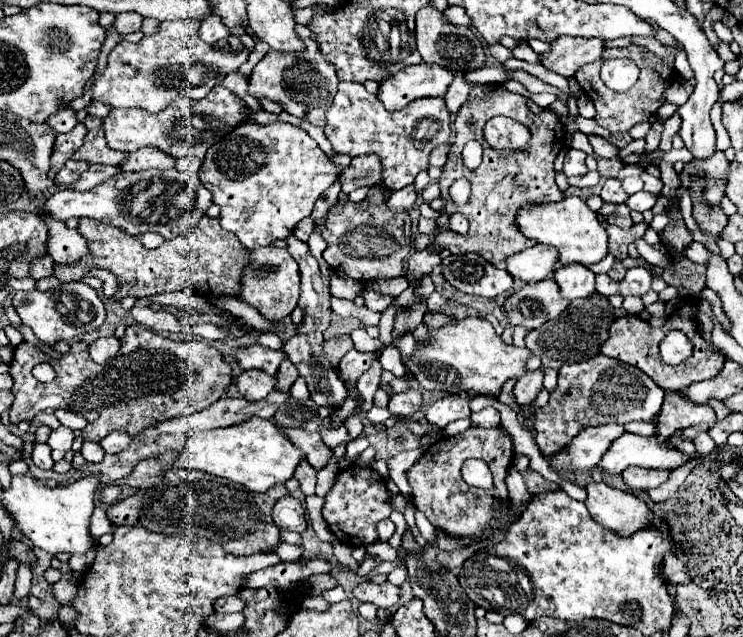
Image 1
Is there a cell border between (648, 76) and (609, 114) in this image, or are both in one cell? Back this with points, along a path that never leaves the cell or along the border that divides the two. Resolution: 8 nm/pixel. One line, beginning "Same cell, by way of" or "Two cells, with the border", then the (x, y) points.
Same cell, by way of (632, 100)

